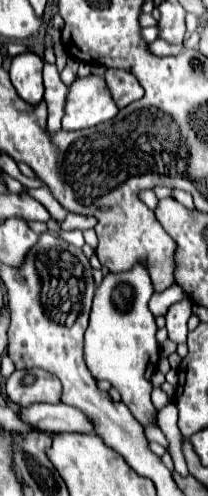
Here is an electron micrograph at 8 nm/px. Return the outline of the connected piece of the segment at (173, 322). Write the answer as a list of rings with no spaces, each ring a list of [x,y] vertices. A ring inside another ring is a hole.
[[[185,298],[177,304],[173,304],[167,312],[167,330],[169,330],[169,338],[173,342],[185,342],[187,338],[187,320],[191,316],[191,300]]]

